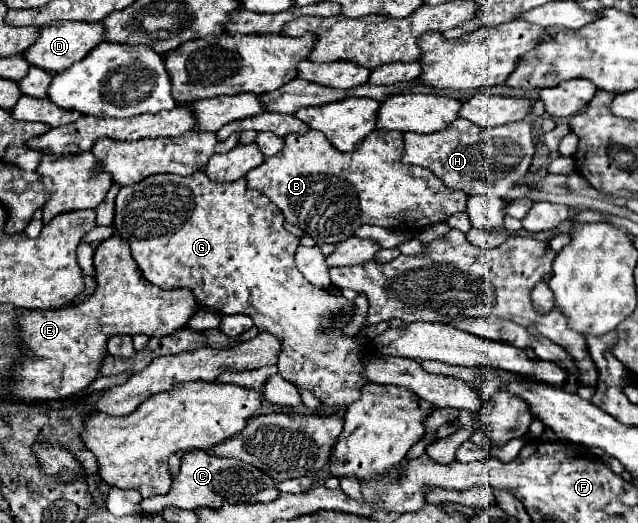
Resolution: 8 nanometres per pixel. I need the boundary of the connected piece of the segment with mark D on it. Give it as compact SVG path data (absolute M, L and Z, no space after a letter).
M58 22L58 24L50 24L50 26L40 28L40 36L22 56L30 66L58 74L62 70L68 70L74 62L84 58L96 44L100 44L102 42L102 30L104 28L100 22Z

